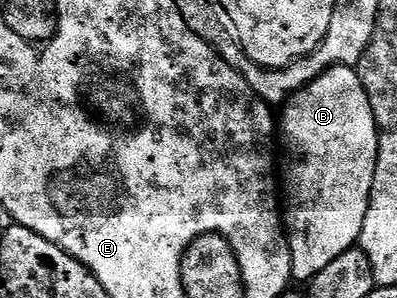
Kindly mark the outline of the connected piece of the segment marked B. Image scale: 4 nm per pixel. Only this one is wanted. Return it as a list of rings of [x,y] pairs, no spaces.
[[[332,65],[324,69],[307,87],[298,89],[280,110],[279,141],[281,137],[285,158],[279,161],[279,181],[283,186],[283,220],[293,260],[293,277],[297,281],[312,281],[331,259],[339,259],[343,251],[360,242],[371,183],[375,179],[378,136],[367,91],[363,91],[363,83],[352,65]]]

